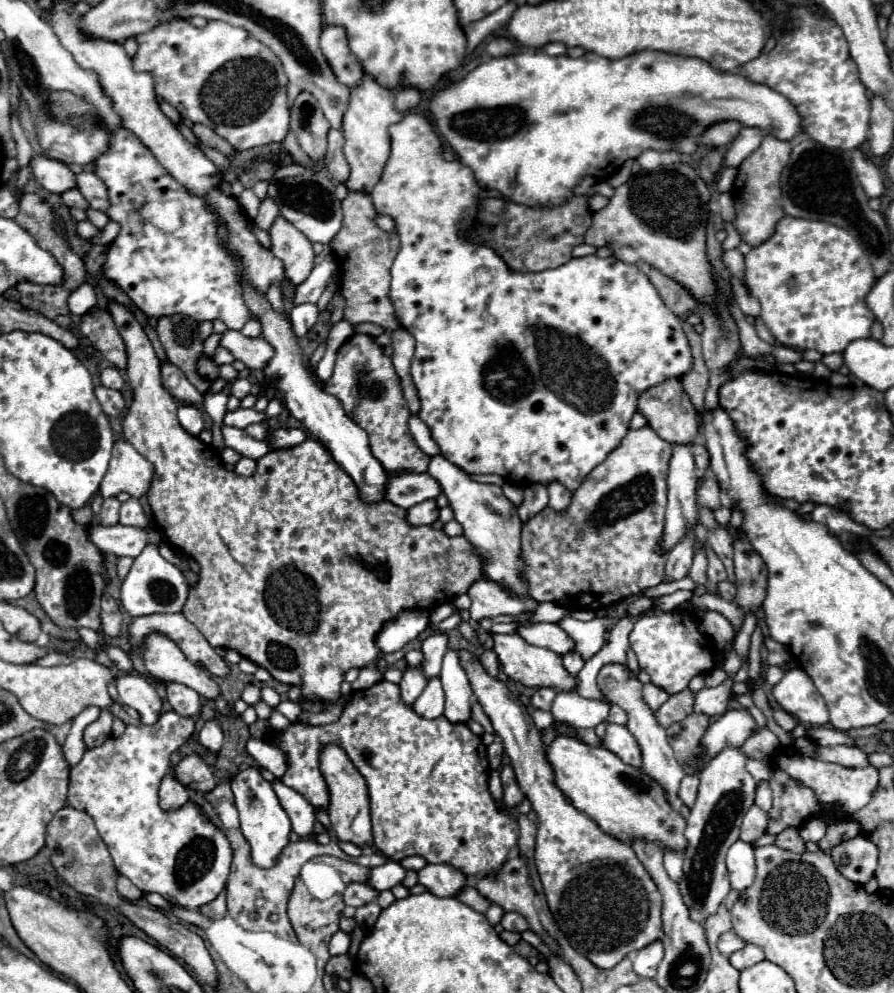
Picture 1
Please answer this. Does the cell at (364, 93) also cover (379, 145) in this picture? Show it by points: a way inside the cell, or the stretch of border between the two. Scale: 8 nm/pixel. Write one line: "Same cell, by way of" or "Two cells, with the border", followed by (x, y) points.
Same cell, by way of (374, 119)

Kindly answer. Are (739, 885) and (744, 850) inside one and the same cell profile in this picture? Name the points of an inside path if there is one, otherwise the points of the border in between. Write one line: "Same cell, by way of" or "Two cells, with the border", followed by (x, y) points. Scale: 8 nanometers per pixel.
Same cell, by way of (742, 868)

